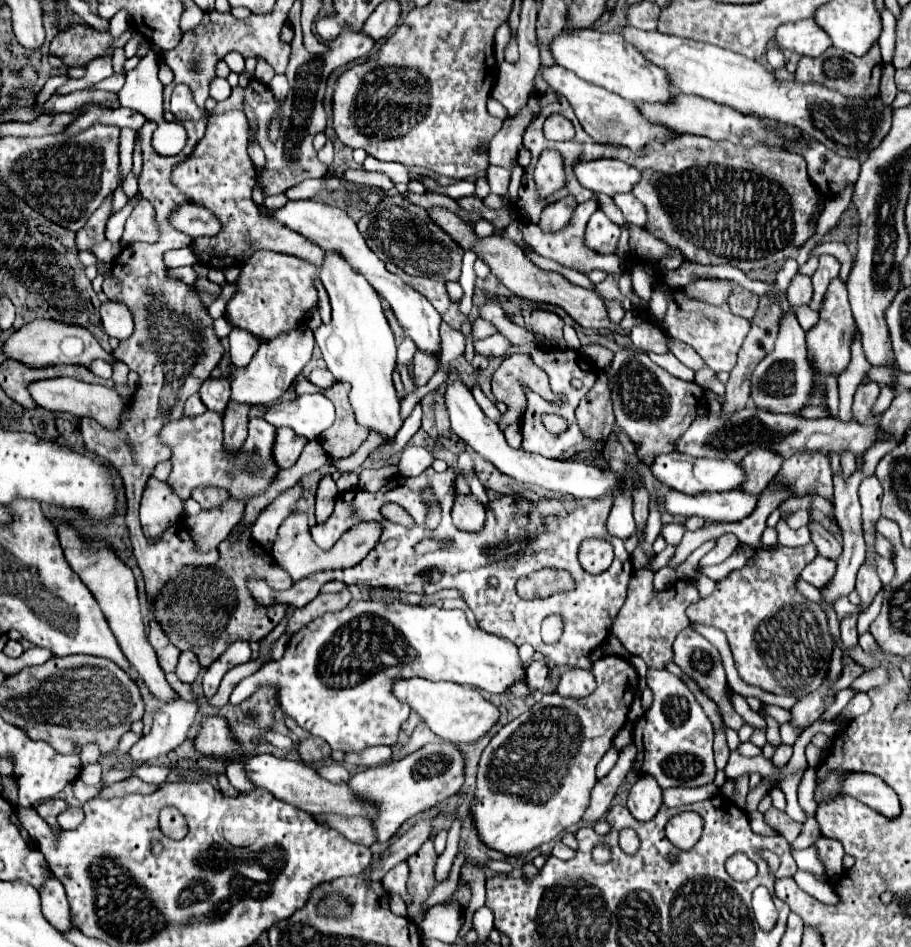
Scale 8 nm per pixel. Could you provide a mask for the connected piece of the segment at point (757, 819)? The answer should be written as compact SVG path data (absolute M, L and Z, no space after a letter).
M756 810L756 812L750 812L748 814L748 818L750 818L750 824L752 824L752 830L756 832L756 834L764 834L764 836L776 836L776 832L764 822L764 816Z

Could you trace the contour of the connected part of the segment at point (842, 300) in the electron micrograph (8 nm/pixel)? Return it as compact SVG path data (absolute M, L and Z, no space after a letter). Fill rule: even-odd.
M840 278L832 280L828 286L828 292L824 296L822 308L820 308L820 320L816 322L816 326L812 326L806 332L806 344L808 350L814 354L814 364L820 370L820 382L824 384L824 378L828 374L840 374L851 359L851 342L856 330L856 324L853 318L852 310L850 310L850 302L848 302L848 290L846 290L846 282L842 282Z

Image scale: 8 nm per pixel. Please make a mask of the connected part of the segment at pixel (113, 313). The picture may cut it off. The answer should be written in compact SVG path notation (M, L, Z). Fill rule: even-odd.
M118 300L102 302L100 316L102 316L102 326L108 336L114 336L118 340L126 340L130 336L134 322L132 322L132 314L126 308L126 304Z

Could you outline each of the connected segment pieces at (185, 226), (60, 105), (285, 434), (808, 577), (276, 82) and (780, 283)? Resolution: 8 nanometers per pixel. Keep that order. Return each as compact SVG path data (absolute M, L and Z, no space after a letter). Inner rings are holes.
M184 204L182 208L176 208L174 216L170 216L170 224L192 238L216 236L220 232L220 220L214 216L214 212L194 204Z
M74 92L74 94L68 94L68 96L52 96L46 104L44 104L44 110L54 110L54 114L58 112L72 112L74 108L82 106L84 102L88 102L88 92Z
M278 428L276 430L276 440L272 446L272 456L278 468L290 468L296 464L298 456L302 454L302 448L306 446L308 440L302 440L296 432L290 432L290 428Z
M818 556L812 564L808 564L804 570L802 570L802 580L816 586L818 590L824 590L830 582L830 578L834 576L836 572L836 562L830 560L830 558L822 558Z
M276 74L272 78L272 82L270 82L270 90L274 92L276 100L284 100L284 96L288 92L288 80L286 80L286 76L284 74Z
M794 258L786 260L786 262L784 262L784 266L782 266L782 270L778 272L776 286L778 286L782 292L786 292L786 290L788 290L788 286L790 286L790 280L794 278L794 274L796 274L796 272L798 272L798 264L796 264L796 260L794 260Z

